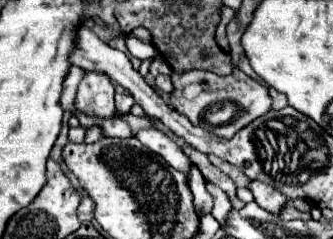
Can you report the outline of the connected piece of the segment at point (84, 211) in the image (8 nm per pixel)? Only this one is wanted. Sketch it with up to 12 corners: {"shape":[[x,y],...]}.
{"shape":[[85,195],[79,205],[79,219],[93,221],[93,199]]}

